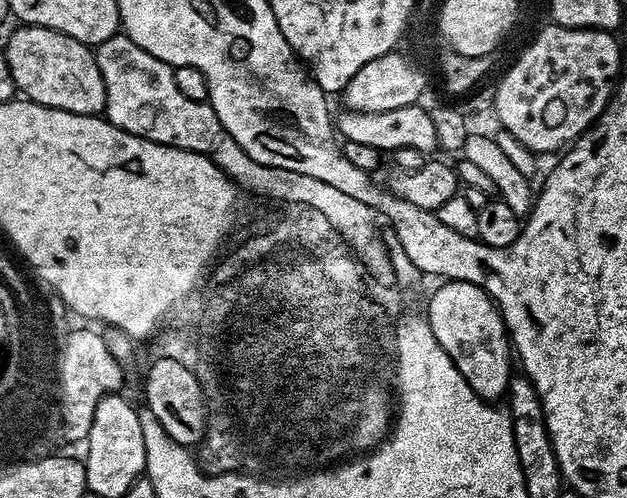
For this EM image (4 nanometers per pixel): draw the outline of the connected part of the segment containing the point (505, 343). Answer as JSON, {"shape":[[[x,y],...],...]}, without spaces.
{"shape":[[[444,281],[432,293],[432,298],[428,301],[428,310],[426,310],[426,316],[428,319],[428,326],[434,331],[434,339],[438,339],[438,343],[441,346],[447,346],[448,352],[452,353],[452,357],[455,357],[455,366],[461,372],[462,379],[466,379],[466,383],[470,383],[470,387],[474,387],[476,394],[484,401],[491,401],[493,403],[499,402],[499,397],[503,398],[508,392],[509,381],[514,376],[514,370],[512,370],[512,361],[514,365],[514,353],[510,348],[510,338],[508,336],[508,330],[504,328],[504,319],[500,316],[500,310],[496,308],[495,301],[489,297],[488,292],[481,287],[481,285],[475,285],[474,283],[466,283],[465,281]]]}

